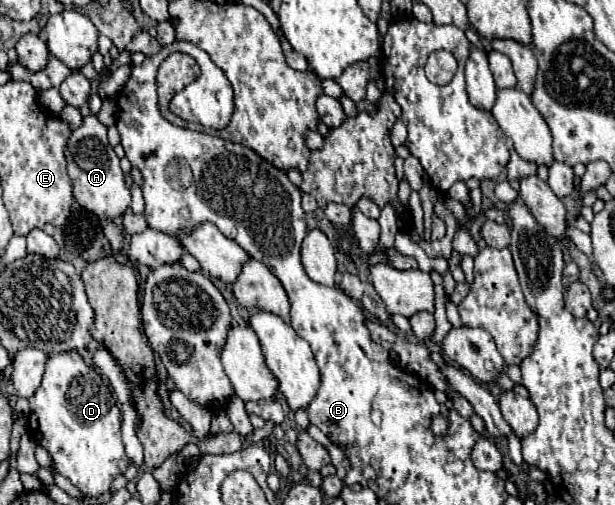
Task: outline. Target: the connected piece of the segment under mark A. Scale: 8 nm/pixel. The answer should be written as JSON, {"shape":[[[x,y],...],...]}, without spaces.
{"shape":[[[86,115],[82,125],[72,129],[66,149],[66,171],[74,187],[74,199],[82,209],[94,213],[100,221],[116,219],[130,207],[130,189],[124,181],[120,169],[120,159],[116,157],[112,145],[108,143],[108,129],[102,125],[96,115]]]}

